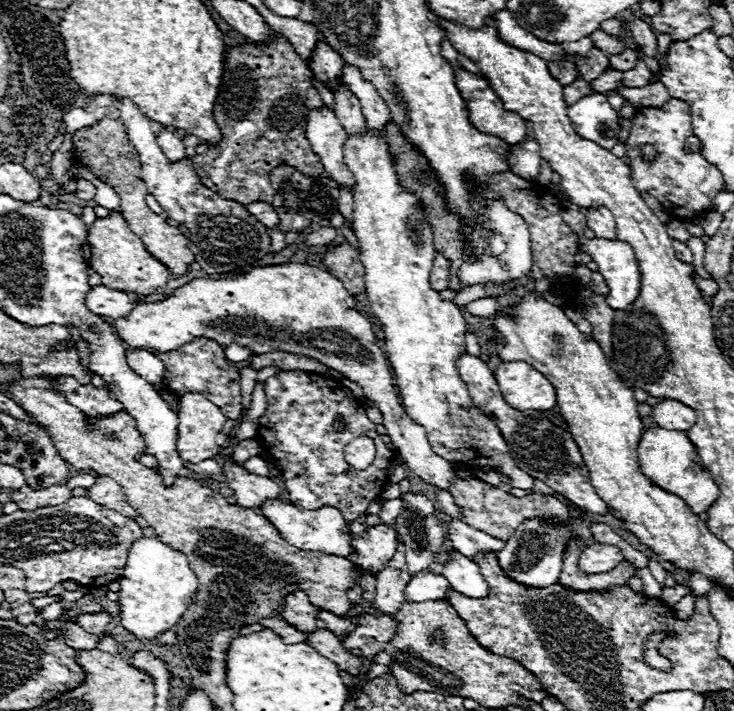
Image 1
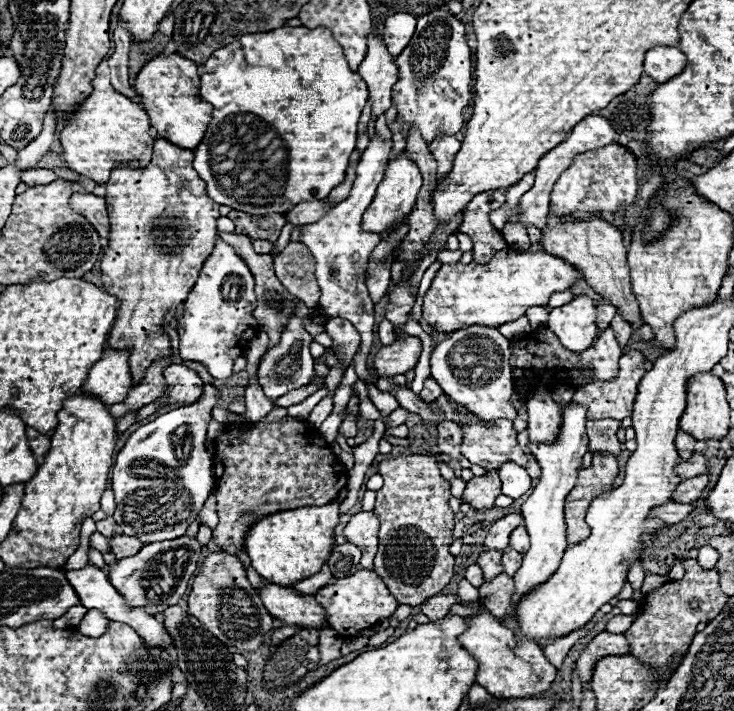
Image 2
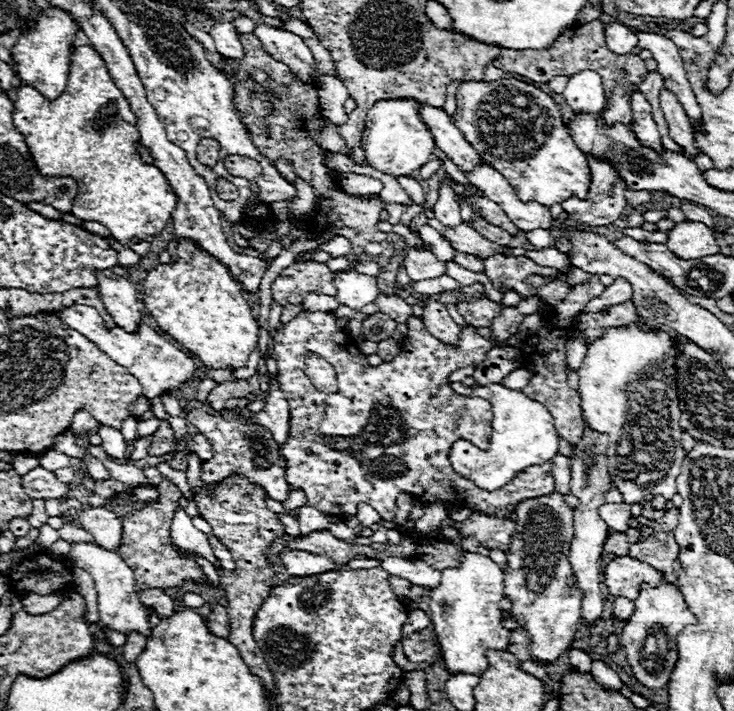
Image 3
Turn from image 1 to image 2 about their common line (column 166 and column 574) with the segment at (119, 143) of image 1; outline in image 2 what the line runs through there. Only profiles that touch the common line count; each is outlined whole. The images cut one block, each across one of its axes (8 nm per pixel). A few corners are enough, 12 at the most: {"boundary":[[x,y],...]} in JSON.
{"boundary":[[602,218],[562,220],[542,248],[642,326],[622,232]]}

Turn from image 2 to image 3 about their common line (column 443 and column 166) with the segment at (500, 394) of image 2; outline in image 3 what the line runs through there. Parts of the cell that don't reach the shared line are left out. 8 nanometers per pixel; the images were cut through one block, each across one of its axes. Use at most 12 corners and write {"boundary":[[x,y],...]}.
{"boundary":[[92,306],[54,312],[128,368],[146,398],[182,388],[194,362],[150,326],[106,328]]}

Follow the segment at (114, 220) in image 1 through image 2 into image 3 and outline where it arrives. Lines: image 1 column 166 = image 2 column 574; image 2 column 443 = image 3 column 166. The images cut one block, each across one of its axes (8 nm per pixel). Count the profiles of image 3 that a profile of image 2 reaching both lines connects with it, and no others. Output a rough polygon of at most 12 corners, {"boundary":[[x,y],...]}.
{"boundary":[[180,240],[146,276],[152,320],[200,362],[244,368],[258,322],[224,264]]}

